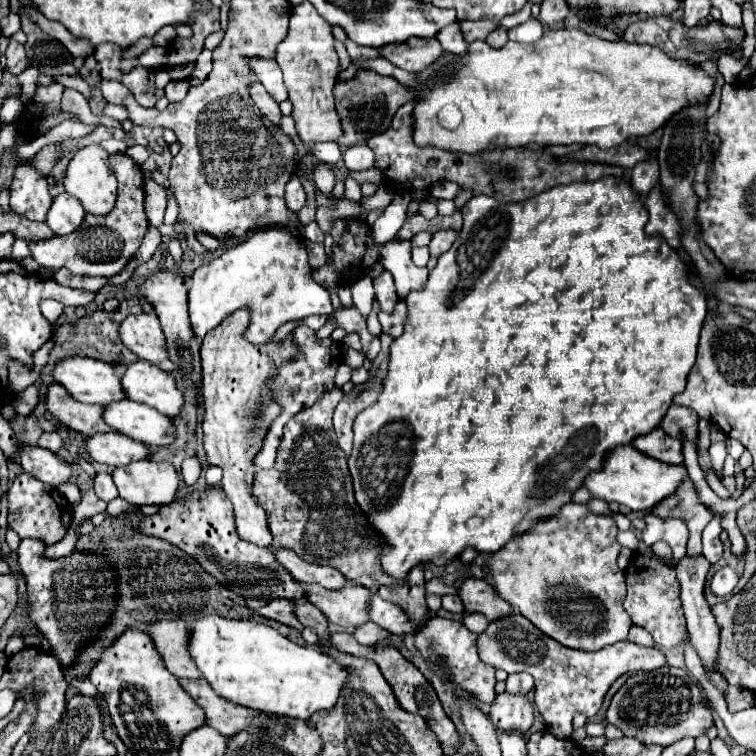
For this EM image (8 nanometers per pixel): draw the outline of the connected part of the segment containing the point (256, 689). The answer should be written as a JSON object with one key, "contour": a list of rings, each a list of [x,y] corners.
{"contour":[[[216,614],[196,620],[190,636],[190,652],[198,670],[222,698],[276,716],[308,720],[314,712],[332,708],[340,696],[340,690],[344,688],[344,684],[348,684],[348,670],[344,668],[344,664],[336,662],[320,648],[298,646],[274,628],[252,620],[228,620]]]}

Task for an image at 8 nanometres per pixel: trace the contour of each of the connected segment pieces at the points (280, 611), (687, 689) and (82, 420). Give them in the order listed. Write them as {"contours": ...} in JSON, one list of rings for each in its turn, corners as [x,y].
{"contours":[[[[270,600],[266,606],[258,608],[258,614],[264,616],[264,618],[282,622],[282,624],[286,624],[290,628],[296,628],[296,630],[304,628],[292,612],[292,600]]],[[[662,666],[652,672],[638,672],[616,692],[606,712],[608,724],[618,726],[624,736],[638,738],[642,744],[668,746],[686,736],[698,738],[714,726],[714,716],[702,702],[702,692],[694,676],[682,668]]],[[[52,384],[48,388],[46,398],[48,410],[70,430],[80,432],[84,436],[94,436],[96,432],[108,432],[108,424],[104,422],[104,408],[98,404],[82,404],[74,400],[64,386]]]]}

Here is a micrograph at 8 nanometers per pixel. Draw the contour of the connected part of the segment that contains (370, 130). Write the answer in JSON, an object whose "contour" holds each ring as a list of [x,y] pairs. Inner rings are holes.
{"contour":[[[360,70],[356,78],[336,84],[334,98],[342,122],[342,138],[338,140],[338,144],[354,146],[354,144],[366,144],[366,140],[372,138],[374,134],[382,134],[392,122],[396,110],[414,98],[414,92],[390,76],[376,74],[374,70]],[[356,86],[358,86],[358,94],[356,94]]]}

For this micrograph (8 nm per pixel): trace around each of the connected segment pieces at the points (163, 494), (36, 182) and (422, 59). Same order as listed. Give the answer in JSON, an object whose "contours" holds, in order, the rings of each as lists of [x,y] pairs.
{"contours":[[[[142,460],[114,470],[120,498],[132,506],[170,504],[178,490],[178,472],[168,462]]],[[[30,164],[18,166],[10,188],[12,210],[26,216],[28,220],[44,222],[48,214],[48,204],[52,204],[52,198],[48,194],[46,178],[40,176],[40,172],[36,172]]],[[[412,38],[406,44],[384,46],[384,48],[380,48],[380,52],[386,60],[390,60],[392,64],[396,64],[398,68],[404,68],[408,72],[422,72],[424,68],[434,64],[436,58],[440,58],[444,54],[440,42],[434,38],[430,38],[430,40]]]]}

